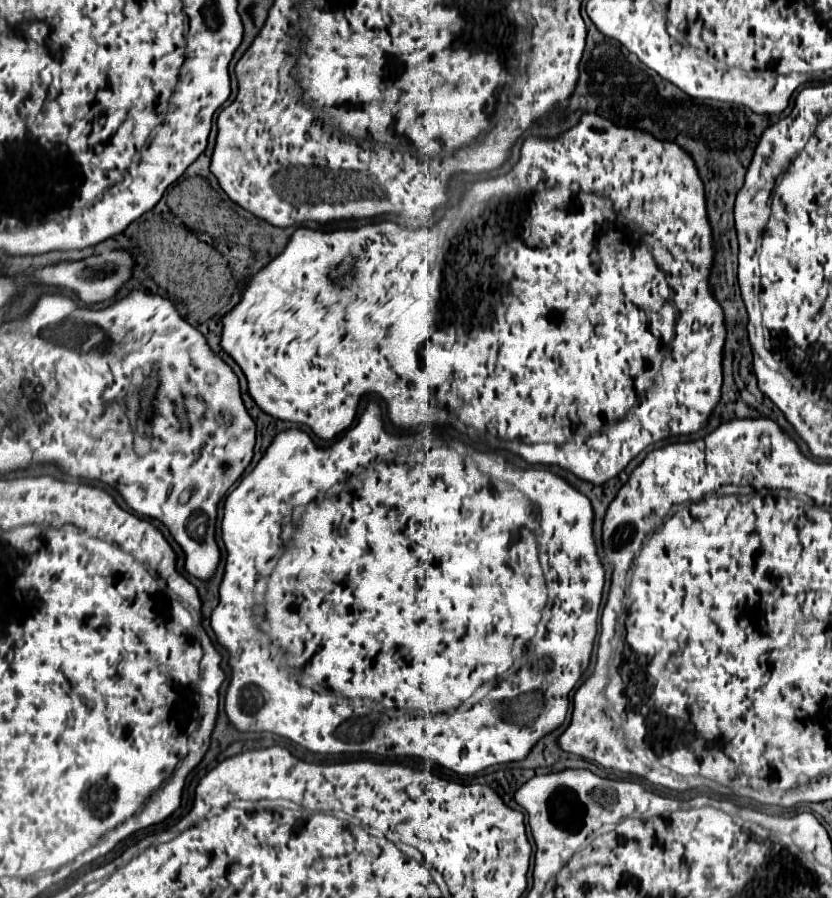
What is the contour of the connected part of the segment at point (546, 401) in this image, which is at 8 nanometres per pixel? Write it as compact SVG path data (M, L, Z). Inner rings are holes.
M587 113L573 129L555 141L539 137L527 139L519 163L507 175L467 185L461 203L453 207L451 213L445 213L431 229L409 231L391 221L339 231L297 229L287 247L249 279L241 303L225 315L221 347L241 367L251 397L265 413L281 421L307 425L321 439L333 439L352 426L359 397L365 393L381 395L387 403L389 419L403 429L419 429L425 425L431 415L429 401L435 397L437 407L451 409L459 421L475 429L475 439L483 439L483 443L491 447L511 449L529 463L559 465L589 483L601 485L617 477L647 445L667 439L669 435L699 431L719 403L725 321L723 309L709 291L713 253L705 191L691 155L675 143L659 141L631 127L617 127L595 113ZM547 179L579 179L579 183L547 183ZM617 217L637 225L639 235L633 235L637 229L627 229Z

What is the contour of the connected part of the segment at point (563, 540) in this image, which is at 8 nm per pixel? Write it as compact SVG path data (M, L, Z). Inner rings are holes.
M371 401L365 405L359 421L329 447L317 447L313 443L313 439L301 429L287 429L287 431L277 433L273 437L271 445L265 449L261 461L255 465L255 469L249 475L245 475L241 479L241 483L237 485L237 489L225 497L223 519L221 519L221 537L223 537L223 545L227 551L227 559L225 559L225 575L223 575L223 581L219 587L219 605L211 613L211 629L217 637L217 643L229 653L231 681L229 681L229 687L225 693L225 715L237 731L275 733L275 735L295 741L297 745L305 747L307 751L323 753L323 755L333 755L333 753L399 755L399 757L418 758L425 761L427 766L439 765L439 767L455 771L459 775L477 775L491 765L523 761L529 755L529 751L545 735L555 731L565 721L567 695L579 683L581 675L589 667L593 641L597 635L597 611L601 605L601 593L603 593L603 585L605 585L605 567L597 555L597 545L593 539L591 501L581 491L577 491L567 479L561 479L549 470L520 467L516 469L501 454L479 452L460 440L453 439L453 441L442 441L442 443L433 443L433 441L437 441L437 437L433 433L393 435L393 433L385 431L385 423L381 419L381 407L379 407L379 403ZM541 473L543 473L543 477L535 475ZM343 479L347 479L347 483L343 483L341 491L351 493L349 503L341 503L339 493L333 497L325 495L333 485L341 483ZM297 505L307 505L307 509L299 517L299 521L293 525L295 531L291 535L289 547L287 547L287 551L283 551L283 555L277 561L277 567L271 571L271 575L267 579L265 603L257 607L257 603L253 601L253 591L255 591L255 581L257 581L257 565L263 565L271 557L279 555L281 523L287 521L291 509ZM535 513L541 517L541 527L539 527ZM417 563L425 563L425 567L417 569ZM547 603L553 603L553 607L551 607L551 619L547 623L547 639L543 643L543 663L511 669L511 665L515 665L515 663L519 665L523 655L533 649L533 647L529 647L531 645L529 641L537 633L537 623L539 623L541 611L545 609ZM215 617L223 617L223 627L221 625L215 627ZM259 631L264 631L271 637L270 653L267 647L259 645ZM271 657L279 659L278 662L282 660L281 668L288 669L288 671L294 671L291 670L292 667L303 669L303 683L311 685L311 687L317 685L319 689L303 687L291 673L279 671L279 663ZM485 681L495 681L497 687L493 691L489 691L489 695L479 705L473 705L469 711L461 709L461 705Z

